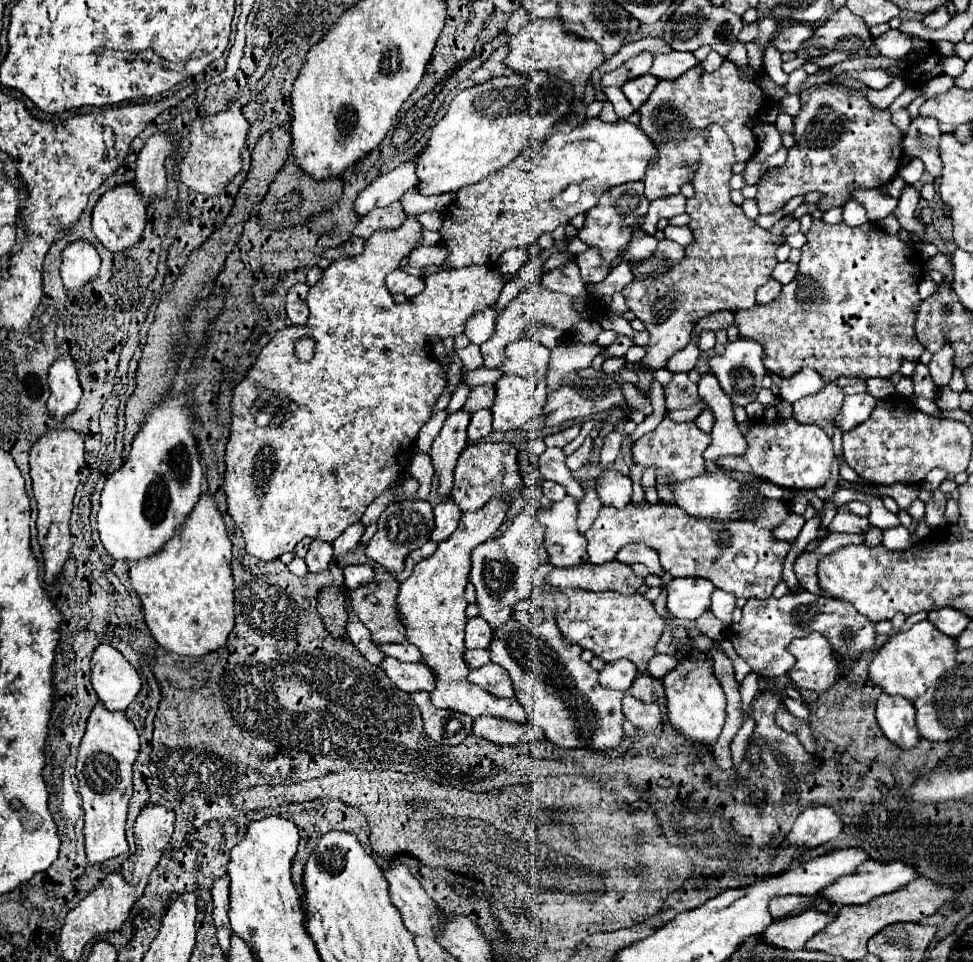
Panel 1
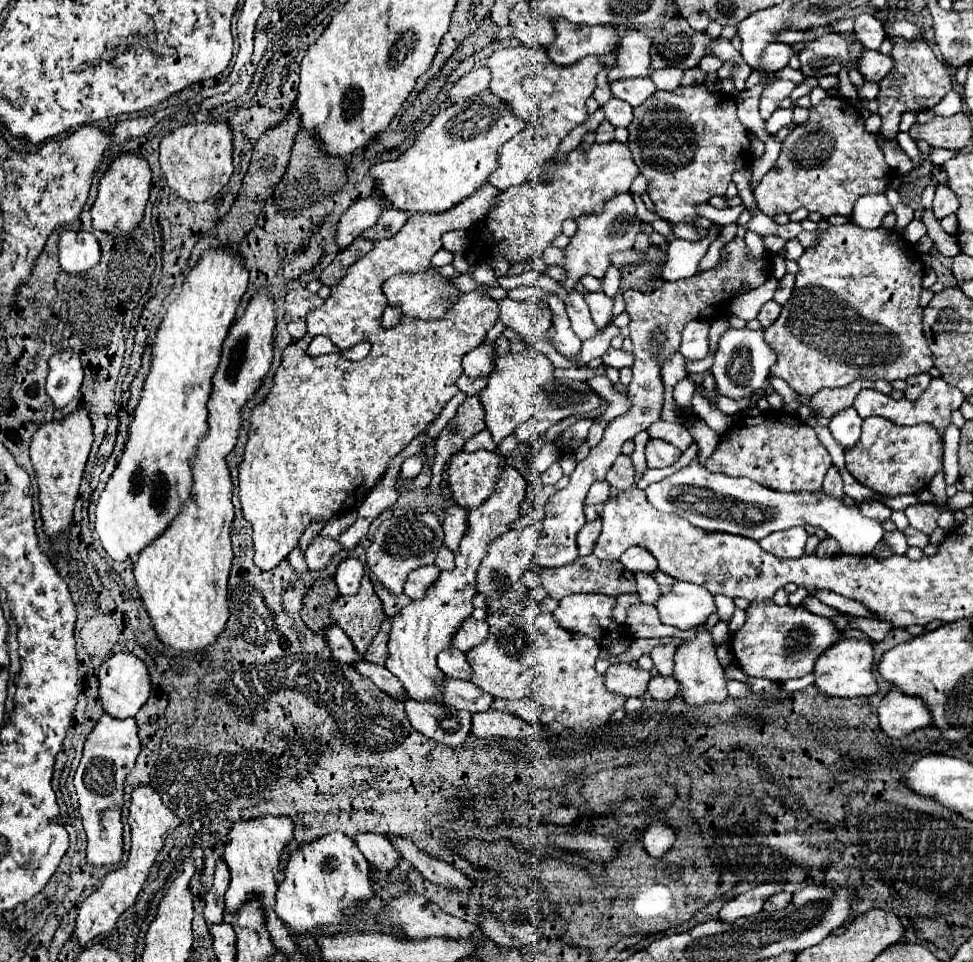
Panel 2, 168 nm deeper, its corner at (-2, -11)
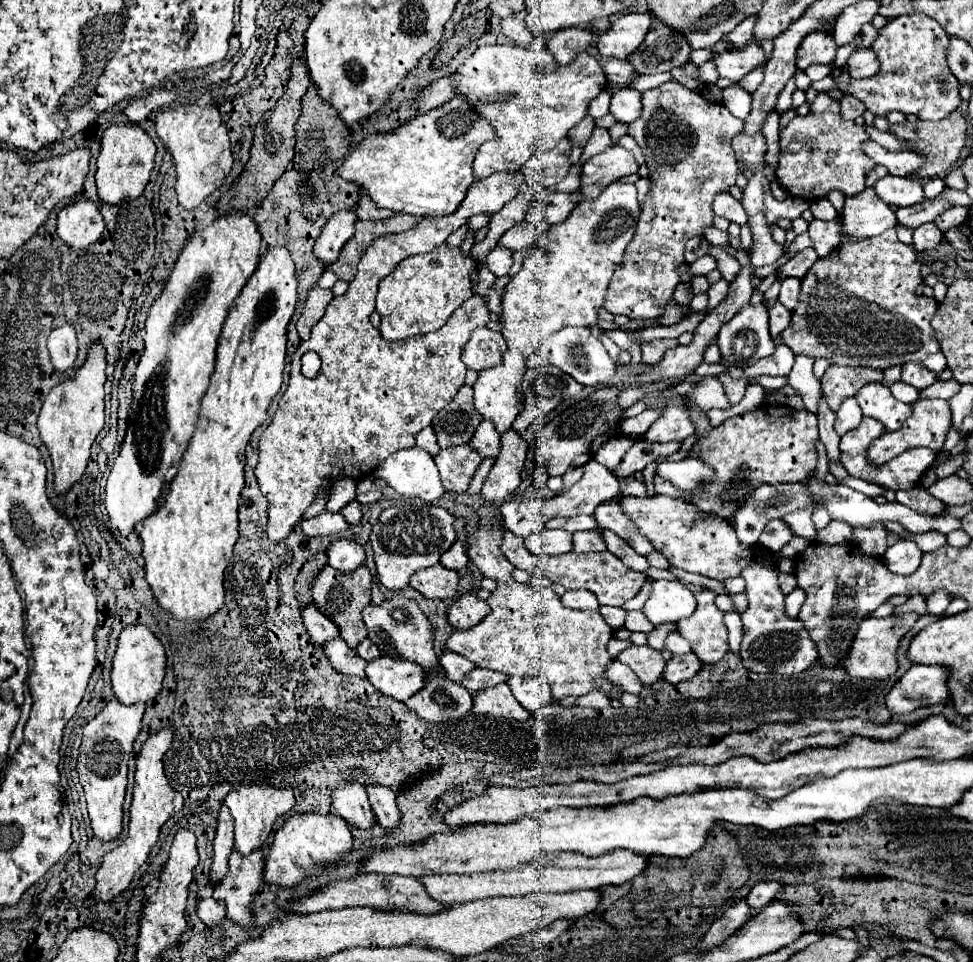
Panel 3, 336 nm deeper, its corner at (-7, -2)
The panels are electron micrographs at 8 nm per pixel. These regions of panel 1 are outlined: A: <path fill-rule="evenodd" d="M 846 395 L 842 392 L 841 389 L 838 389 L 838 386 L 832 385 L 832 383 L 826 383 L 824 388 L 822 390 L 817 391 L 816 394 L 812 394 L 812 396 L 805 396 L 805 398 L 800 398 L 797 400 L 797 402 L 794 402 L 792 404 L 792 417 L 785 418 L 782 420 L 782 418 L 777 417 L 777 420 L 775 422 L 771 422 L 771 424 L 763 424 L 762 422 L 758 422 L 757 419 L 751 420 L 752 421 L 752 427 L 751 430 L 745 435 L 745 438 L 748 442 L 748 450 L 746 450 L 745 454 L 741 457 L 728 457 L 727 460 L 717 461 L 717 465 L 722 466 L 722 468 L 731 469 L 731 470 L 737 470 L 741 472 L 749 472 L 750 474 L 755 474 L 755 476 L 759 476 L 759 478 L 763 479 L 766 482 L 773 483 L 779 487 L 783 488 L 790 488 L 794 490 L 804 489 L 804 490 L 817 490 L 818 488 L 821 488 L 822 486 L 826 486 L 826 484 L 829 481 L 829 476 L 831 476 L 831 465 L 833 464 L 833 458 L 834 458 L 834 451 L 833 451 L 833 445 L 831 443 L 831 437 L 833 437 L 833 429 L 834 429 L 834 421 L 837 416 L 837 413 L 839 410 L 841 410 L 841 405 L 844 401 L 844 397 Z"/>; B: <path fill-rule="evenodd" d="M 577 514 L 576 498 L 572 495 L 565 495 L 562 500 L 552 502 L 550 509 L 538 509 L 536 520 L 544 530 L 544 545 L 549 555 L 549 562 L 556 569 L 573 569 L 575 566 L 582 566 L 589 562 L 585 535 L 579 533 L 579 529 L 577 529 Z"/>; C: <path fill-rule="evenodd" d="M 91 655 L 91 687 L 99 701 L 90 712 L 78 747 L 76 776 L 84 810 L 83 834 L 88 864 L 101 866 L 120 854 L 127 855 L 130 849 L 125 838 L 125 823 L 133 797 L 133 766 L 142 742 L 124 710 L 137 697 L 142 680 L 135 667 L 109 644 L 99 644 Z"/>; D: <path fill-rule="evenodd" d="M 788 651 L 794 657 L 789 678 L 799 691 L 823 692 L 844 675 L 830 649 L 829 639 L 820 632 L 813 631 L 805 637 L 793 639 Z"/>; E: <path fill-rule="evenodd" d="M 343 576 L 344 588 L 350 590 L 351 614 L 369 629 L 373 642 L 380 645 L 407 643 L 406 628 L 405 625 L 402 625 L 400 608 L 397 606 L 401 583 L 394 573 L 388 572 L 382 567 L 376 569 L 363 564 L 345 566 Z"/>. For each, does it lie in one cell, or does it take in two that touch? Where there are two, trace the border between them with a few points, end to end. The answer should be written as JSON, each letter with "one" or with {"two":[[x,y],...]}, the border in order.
{"A":{"two":[[791,417],[794,417],[800,423],[816,423],[830,437]]},"B":"one","C":{"two":[[99,701],[111,711],[124,711]]},"D":"one","E":{"two":[[376,569],[375,578],[372,581],[350,591]]}}

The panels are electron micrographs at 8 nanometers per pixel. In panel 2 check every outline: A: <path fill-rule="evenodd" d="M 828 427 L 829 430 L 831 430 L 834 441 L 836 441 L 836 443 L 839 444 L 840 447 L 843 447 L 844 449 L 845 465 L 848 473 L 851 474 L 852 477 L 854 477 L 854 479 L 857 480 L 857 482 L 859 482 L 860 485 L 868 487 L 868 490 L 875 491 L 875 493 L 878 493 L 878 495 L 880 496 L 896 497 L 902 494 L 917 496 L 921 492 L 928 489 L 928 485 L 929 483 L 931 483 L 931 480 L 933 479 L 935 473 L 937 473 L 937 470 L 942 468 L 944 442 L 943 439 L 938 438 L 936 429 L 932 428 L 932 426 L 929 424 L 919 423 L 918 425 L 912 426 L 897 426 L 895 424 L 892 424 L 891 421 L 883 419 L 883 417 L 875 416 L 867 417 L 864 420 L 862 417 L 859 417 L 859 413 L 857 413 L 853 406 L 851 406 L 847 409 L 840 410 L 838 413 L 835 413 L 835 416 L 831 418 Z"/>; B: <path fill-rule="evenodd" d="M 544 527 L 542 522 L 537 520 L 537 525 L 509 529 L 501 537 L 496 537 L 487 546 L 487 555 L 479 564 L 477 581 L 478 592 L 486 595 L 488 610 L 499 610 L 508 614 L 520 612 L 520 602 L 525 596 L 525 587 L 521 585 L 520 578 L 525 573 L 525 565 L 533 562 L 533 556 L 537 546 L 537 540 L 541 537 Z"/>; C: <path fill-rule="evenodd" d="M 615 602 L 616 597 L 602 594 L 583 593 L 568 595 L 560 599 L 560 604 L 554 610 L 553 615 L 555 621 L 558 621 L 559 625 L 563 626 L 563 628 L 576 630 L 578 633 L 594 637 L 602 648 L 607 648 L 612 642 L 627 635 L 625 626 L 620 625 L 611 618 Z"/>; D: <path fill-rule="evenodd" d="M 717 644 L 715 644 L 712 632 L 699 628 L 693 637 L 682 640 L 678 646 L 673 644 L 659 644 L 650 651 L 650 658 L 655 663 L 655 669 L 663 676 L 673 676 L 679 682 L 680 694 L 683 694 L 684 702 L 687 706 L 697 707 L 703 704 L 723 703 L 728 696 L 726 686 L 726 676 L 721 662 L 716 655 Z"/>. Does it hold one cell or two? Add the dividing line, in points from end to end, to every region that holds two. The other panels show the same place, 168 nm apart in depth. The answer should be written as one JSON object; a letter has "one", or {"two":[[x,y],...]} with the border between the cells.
{"A":{"two":[[864,420],[861,424],[858,439],[844,450]]},"B":"one","C":"one","D":{"two":[[676,646],[673,655],[672,675]]}}

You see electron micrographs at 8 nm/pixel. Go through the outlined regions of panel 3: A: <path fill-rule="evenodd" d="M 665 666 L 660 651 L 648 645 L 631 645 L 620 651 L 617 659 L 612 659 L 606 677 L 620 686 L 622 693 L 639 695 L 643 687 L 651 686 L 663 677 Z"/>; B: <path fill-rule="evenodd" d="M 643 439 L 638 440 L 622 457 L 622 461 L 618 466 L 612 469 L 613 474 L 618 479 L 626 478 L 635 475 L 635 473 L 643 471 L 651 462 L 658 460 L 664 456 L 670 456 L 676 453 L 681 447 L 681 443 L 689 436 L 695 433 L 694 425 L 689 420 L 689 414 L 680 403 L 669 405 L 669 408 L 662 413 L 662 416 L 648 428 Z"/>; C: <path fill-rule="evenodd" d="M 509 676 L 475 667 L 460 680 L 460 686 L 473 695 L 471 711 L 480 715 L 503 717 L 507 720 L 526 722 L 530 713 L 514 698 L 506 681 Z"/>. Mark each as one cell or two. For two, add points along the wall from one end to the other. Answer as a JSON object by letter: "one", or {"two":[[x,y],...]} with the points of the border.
{"A":{"two":[[616,659],[630,669],[642,687]]},"B":{"two":[[642,440],[651,443],[669,441],[680,443]]},"C":{"two":[[505,682],[486,687],[473,695]]}}

